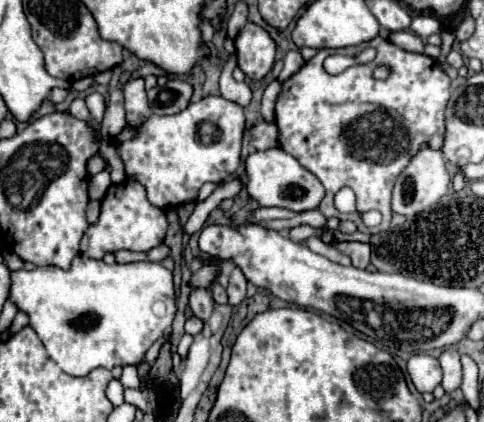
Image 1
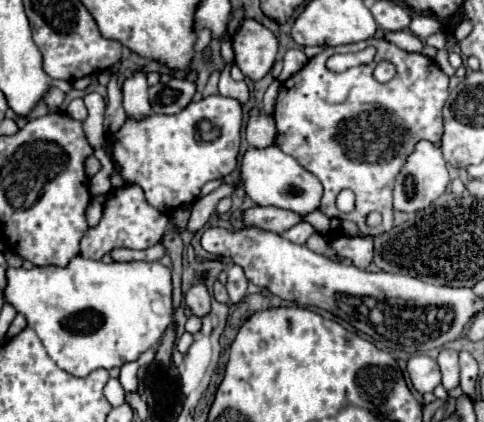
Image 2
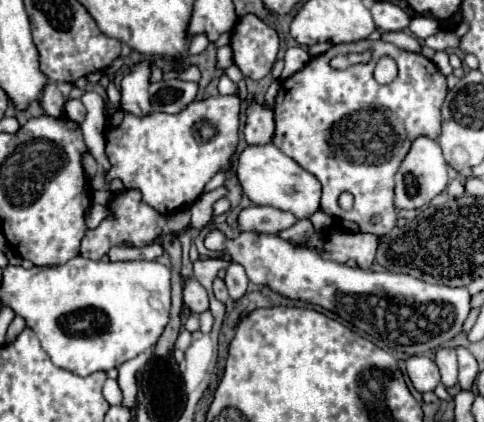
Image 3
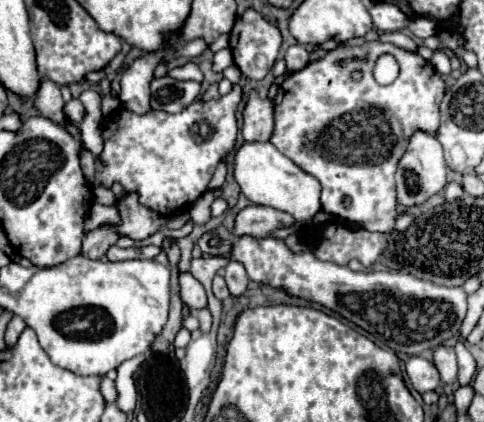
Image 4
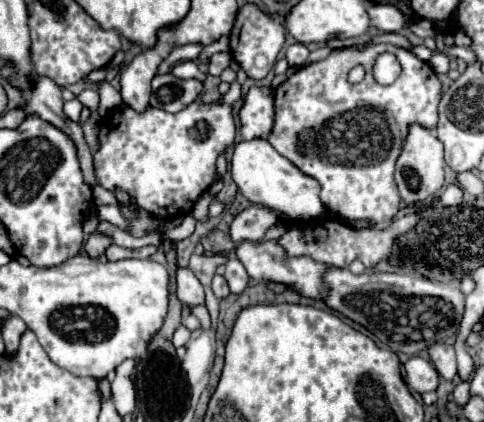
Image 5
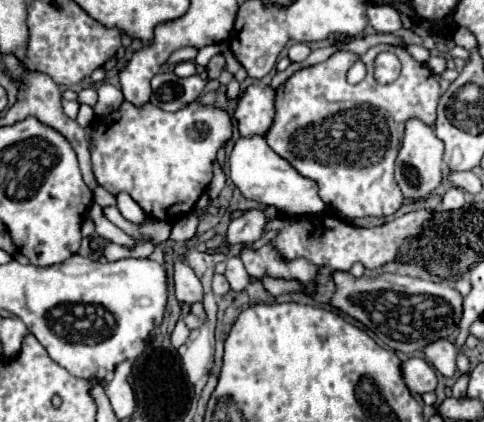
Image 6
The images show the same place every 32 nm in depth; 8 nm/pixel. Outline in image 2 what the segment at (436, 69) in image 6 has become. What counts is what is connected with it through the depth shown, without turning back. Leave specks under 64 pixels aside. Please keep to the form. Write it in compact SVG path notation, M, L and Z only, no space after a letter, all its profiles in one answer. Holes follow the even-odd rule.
M447 49L439 50L434 60L436 60L436 64L440 67L440 69L449 77L455 75L456 70L453 68L448 61L449 51Z

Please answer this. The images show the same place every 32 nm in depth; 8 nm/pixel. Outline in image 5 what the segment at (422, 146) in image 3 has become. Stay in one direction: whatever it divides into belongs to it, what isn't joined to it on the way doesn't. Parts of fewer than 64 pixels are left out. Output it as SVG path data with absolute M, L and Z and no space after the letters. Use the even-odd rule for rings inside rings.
M420 124L408 126L408 136L404 140L402 154L396 160L396 184L400 190L400 196L406 204L424 202L426 198L434 196L438 188L444 184L444 160L442 160L442 144L436 138L436 134Z

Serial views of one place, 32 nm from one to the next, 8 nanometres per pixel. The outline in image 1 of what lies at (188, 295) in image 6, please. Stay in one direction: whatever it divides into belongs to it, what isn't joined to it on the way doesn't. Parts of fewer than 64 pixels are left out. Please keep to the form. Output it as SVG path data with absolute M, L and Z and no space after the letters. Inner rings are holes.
M194 288L188 296L188 306L192 308L194 316L200 320L208 320L212 314L212 296L206 288Z

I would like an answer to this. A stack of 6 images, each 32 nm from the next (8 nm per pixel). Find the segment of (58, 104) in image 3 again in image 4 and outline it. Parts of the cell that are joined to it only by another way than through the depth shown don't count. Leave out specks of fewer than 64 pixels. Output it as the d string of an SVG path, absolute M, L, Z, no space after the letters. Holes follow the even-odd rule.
M48 78L40 80L38 92L34 94L32 100L34 100L34 108L40 112L40 116L44 116L44 118L48 118L48 120L52 120L52 122L64 126L76 140L82 140L78 126L72 124L72 122L64 116L64 112L62 112L64 100L62 100L60 88L58 88L52 80L48 80Z

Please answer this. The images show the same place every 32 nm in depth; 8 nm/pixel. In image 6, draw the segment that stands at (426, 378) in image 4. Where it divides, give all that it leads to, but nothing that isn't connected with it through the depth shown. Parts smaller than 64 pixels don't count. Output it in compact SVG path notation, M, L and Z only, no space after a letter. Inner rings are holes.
M410 358L402 364L402 376L412 394L434 392L436 388L436 372L424 358Z

